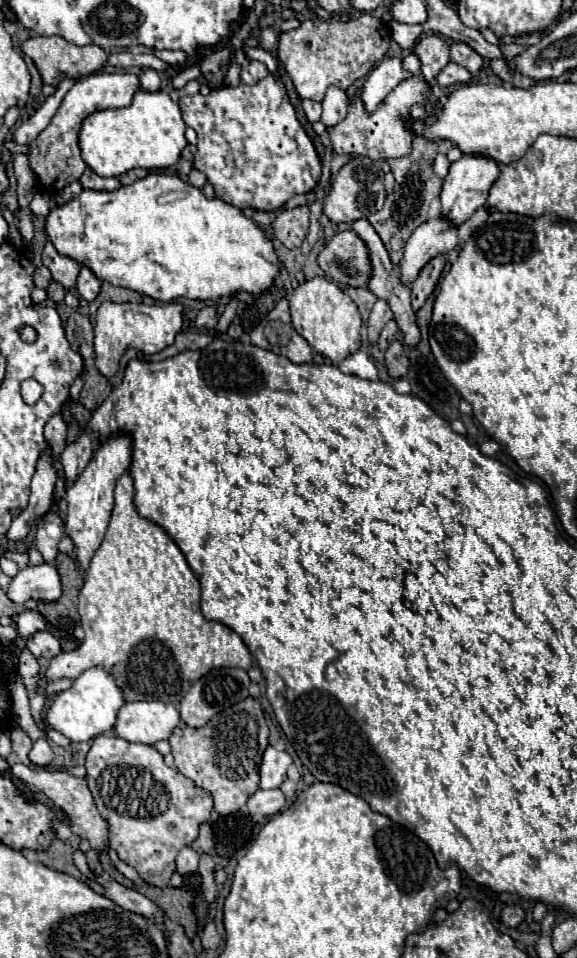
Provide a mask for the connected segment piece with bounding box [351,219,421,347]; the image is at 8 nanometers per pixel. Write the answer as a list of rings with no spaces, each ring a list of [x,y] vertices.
[[[359,219],[359,221],[355,221],[351,227],[353,227],[355,233],[359,233],[359,237],[361,237],[361,239],[367,243],[367,247],[371,249],[373,277],[371,277],[371,281],[369,281],[369,289],[371,289],[379,299],[383,299],[383,301],[391,307],[391,311],[393,311],[393,315],[395,315],[395,319],[397,319],[397,325],[399,325],[399,329],[401,329],[403,335],[405,335],[403,343],[405,343],[407,347],[417,347],[417,345],[419,345],[419,339],[421,339],[421,333],[419,333],[419,327],[417,327],[417,321],[415,321],[415,311],[411,309],[411,291],[409,291],[409,287],[399,285],[397,267],[391,263],[389,253],[387,253],[383,241],[379,239],[377,231],[371,227],[371,223],[369,223],[367,219]]]

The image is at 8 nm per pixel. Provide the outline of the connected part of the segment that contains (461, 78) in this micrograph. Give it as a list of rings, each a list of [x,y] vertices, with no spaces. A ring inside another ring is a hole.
[[[447,63],[439,75],[437,75],[437,83],[441,87],[449,87],[449,85],[461,85],[461,83],[469,83],[471,73],[467,73],[467,69],[463,69],[457,63]]]

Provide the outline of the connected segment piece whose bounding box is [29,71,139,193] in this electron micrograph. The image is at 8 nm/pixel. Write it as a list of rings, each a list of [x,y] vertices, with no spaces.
[[[103,71],[103,73],[93,73],[89,77],[75,81],[75,85],[63,97],[63,103],[57,109],[55,117],[51,119],[49,127],[29,145],[31,147],[29,167],[33,175],[37,177],[37,181],[41,183],[39,185],[41,189],[57,193],[69,183],[79,181],[79,177],[87,169],[87,163],[83,161],[81,149],[79,149],[79,131],[81,131],[83,119],[103,109],[127,107],[137,89],[139,89],[139,79],[133,73],[105,73]]]

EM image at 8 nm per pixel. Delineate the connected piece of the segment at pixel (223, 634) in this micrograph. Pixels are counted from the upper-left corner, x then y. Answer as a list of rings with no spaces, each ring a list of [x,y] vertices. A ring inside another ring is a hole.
[[[123,473],[115,487],[115,507],[111,515],[109,529],[101,547],[95,551],[91,565],[85,575],[85,583],[79,591],[79,615],[85,629],[85,639],[77,651],[61,653],[49,663],[45,677],[57,681],[63,677],[77,679],[83,671],[91,667],[107,669],[119,687],[123,689],[127,701],[171,701],[179,705],[187,689],[205,673],[217,667],[241,667],[249,669],[253,657],[241,637],[219,621],[207,621],[199,609],[201,589],[193,575],[187,559],[175,541],[151,519],[137,513],[133,503],[133,479]]]

